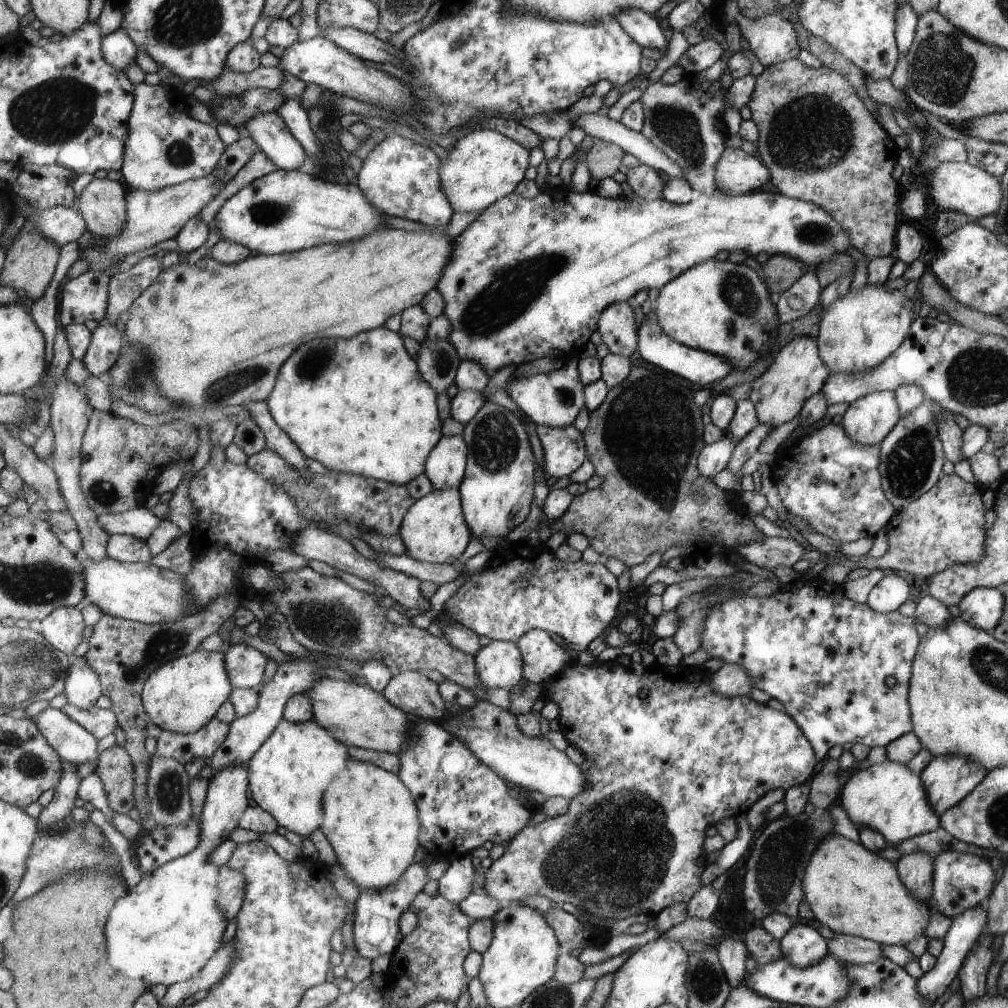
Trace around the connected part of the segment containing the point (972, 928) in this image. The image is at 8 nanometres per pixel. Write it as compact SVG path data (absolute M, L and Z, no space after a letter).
M986 903L979 904L975 907L968 908L960 915L951 919L950 927L947 929L943 937L943 945L940 953L936 956L936 961L931 970L924 972L917 980L916 989L921 997L928 1001L932 1006L937 997L941 996L951 981L957 977L957 971L965 958L966 952L972 947L975 939L979 936L982 926L987 924L987 905Z

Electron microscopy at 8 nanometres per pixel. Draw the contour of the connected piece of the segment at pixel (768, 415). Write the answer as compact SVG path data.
M801 335L788 341L776 351L768 368L748 382L748 399L753 403L758 422L773 429L799 414L800 423L795 432L821 423L828 404L820 393L820 388L824 386L829 374L832 372L822 360L819 345L814 338Z

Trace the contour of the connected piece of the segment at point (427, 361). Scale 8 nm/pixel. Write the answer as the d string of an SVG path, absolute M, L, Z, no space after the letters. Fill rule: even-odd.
M441 339L423 341L416 361L425 380L441 394L446 393L451 384L455 384L463 360L449 339Z

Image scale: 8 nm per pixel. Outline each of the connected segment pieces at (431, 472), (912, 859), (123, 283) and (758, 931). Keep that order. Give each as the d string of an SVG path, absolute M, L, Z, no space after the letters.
M443 435L426 464L426 476L433 489L459 489L468 467L468 442L464 435Z
M917 851L901 855L895 864L901 882L918 901L931 899L934 856Z
M149 255L143 257L139 262L135 263L132 267L128 267L122 273L112 276L109 290L109 306L106 317L115 323L117 320L125 320L127 312L131 308L131 305L143 294L146 288L149 288L157 277L163 272L163 262L155 255Z
M763 927L751 928L742 938L748 956L753 958L757 965L773 962L781 957L779 941L771 936Z

